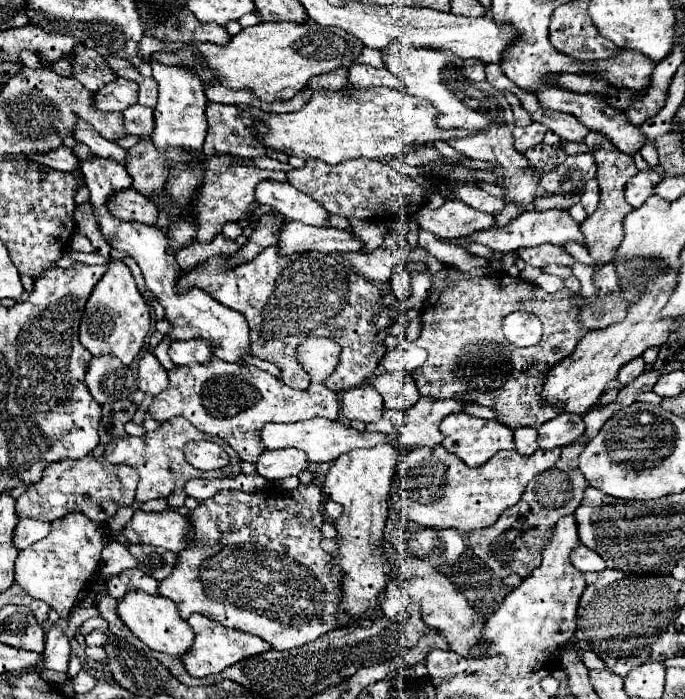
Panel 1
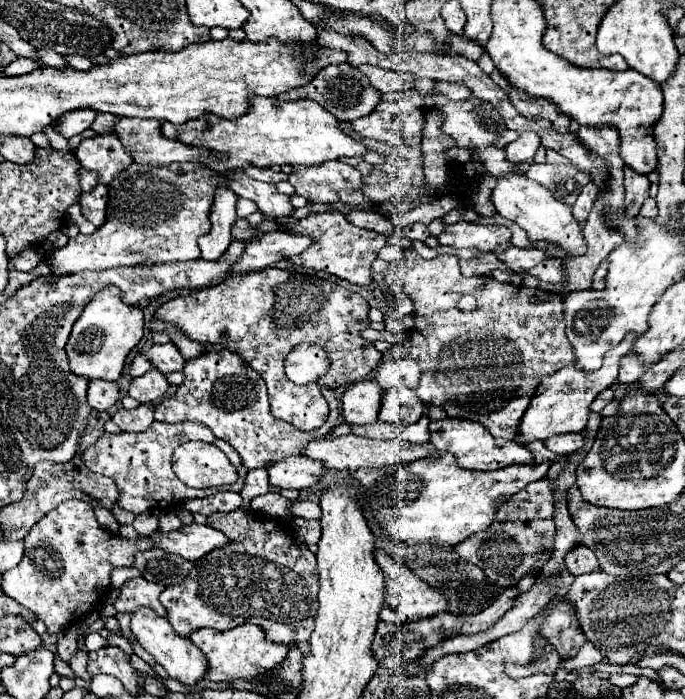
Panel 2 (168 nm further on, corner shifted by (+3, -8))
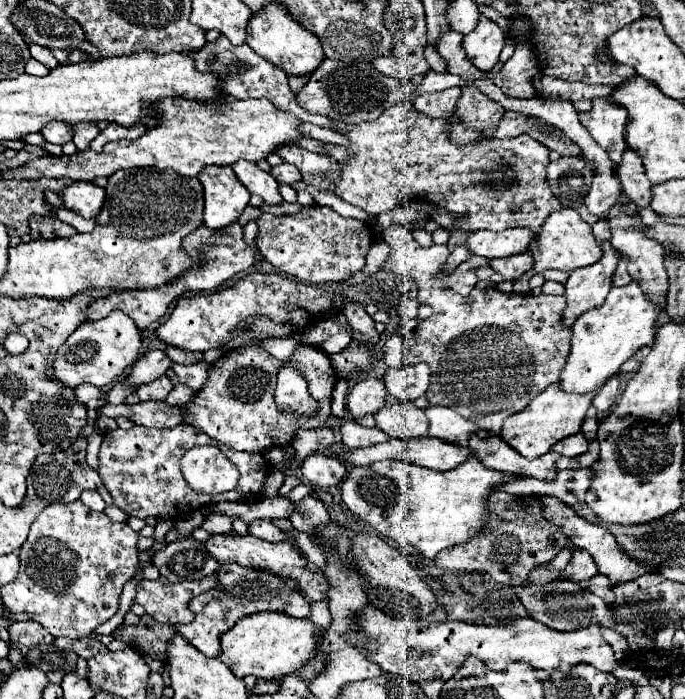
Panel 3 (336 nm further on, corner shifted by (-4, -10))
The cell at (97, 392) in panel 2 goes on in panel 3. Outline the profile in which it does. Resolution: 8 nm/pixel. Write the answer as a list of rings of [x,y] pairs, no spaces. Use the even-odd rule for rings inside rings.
[[[81,384],[81,386],[75,388],[75,394],[87,406],[87,424],[92,424],[97,418],[97,410],[105,404],[105,392],[101,388],[97,388],[97,386]]]

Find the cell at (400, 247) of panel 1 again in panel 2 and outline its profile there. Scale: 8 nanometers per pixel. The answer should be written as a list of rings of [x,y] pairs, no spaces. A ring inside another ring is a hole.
[[[330,210],[330,212],[310,212],[306,218],[298,220],[298,224],[288,230],[292,234],[310,236],[314,242],[310,248],[306,248],[300,256],[290,256],[288,260],[296,266],[304,266],[310,270],[320,270],[332,276],[338,276],[342,280],[348,280],[352,284],[366,286],[372,282],[372,262],[376,260],[376,254],[382,246],[386,246],[386,238],[378,232],[364,230],[348,222],[348,218],[342,212]]]

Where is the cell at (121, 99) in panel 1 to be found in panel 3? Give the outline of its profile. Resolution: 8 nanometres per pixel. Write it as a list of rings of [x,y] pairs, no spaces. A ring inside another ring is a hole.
[[[53,122],[41,130],[47,142],[51,144],[67,144],[73,140],[73,128],[75,126],[65,126],[65,122]]]

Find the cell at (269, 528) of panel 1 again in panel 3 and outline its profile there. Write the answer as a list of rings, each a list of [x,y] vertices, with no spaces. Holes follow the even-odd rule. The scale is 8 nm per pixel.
[[[223,564],[215,574],[221,578],[221,586],[225,586],[225,590],[209,590],[209,594],[193,598],[193,602],[189,602],[189,610],[195,614],[195,620],[185,626],[177,626],[187,642],[193,644],[203,656],[217,656],[221,650],[219,636],[231,630],[237,620],[257,614],[259,610],[275,610],[295,618],[309,618],[311,614],[311,602],[305,602],[305,598],[297,594],[297,586],[293,586],[289,578],[277,578],[277,574],[269,574],[269,570],[249,570],[237,564]]]

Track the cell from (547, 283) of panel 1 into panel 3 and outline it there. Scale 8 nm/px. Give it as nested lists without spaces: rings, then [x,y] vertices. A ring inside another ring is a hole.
[[[635,278],[627,286],[611,288],[603,306],[597,306],[597,310],[587,310],[573,324],[571,352],[559,380],[561,388],[567,392],[585,394],[603,386],[609,376],[621,368],[623,362],[633,358],[639,348],[653,342],[655,324],[665,312],[665,304],[649,300],[641,290],[641,282]]]

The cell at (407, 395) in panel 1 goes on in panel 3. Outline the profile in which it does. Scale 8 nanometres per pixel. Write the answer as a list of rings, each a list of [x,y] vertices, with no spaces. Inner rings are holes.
[[[401,402],[401,404],[381,408],[375,414],[375,422],[377,422],[377,428],[387,432],[391,438],[403,438],[403,440],[425,436],[429,426],[425,412],[413,406],[411,402],[407,404]]]

